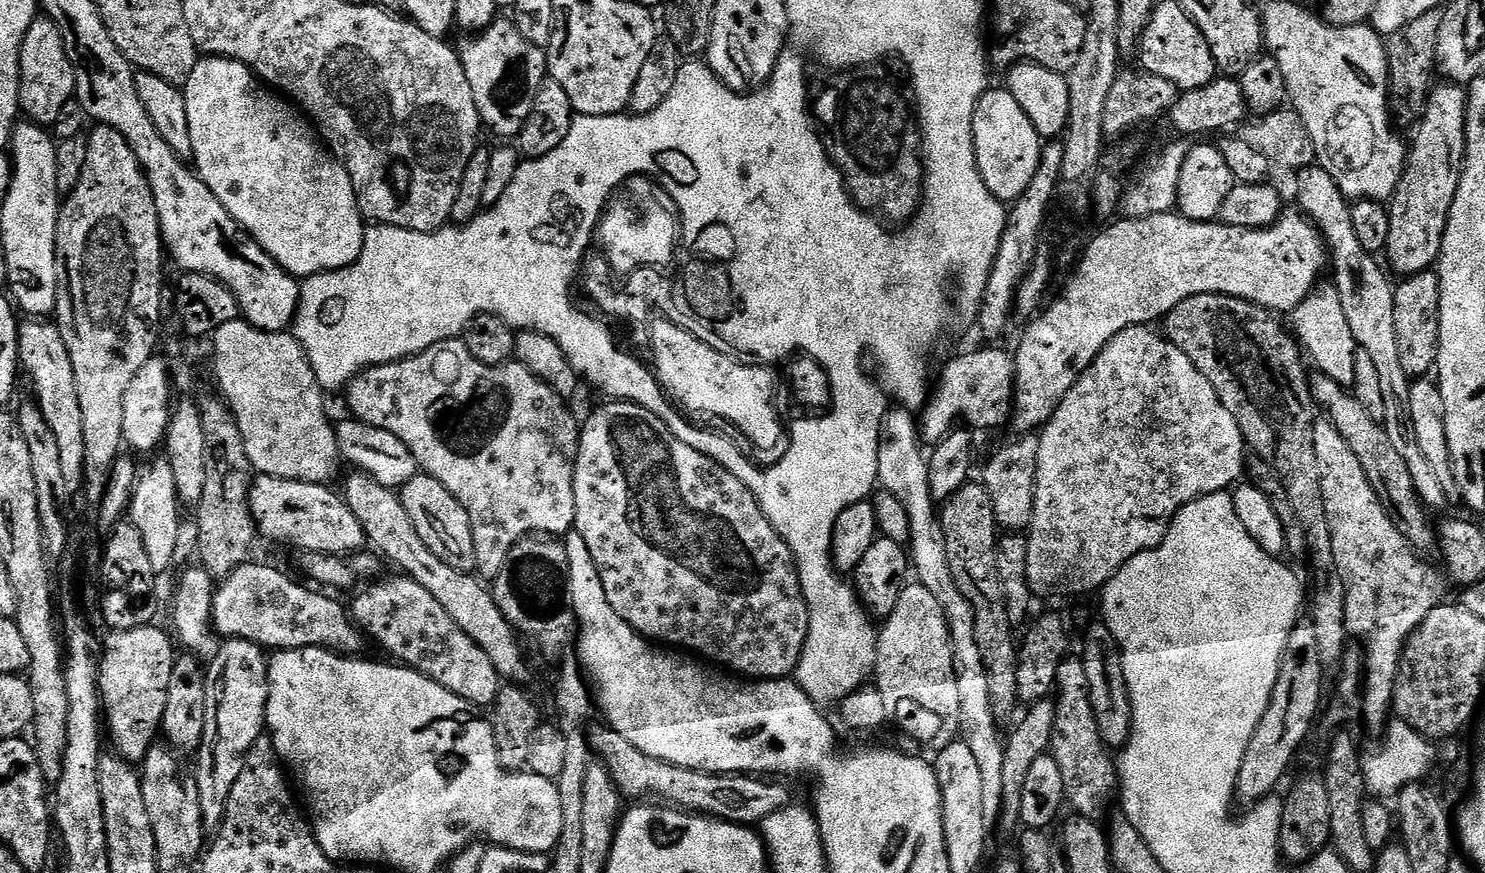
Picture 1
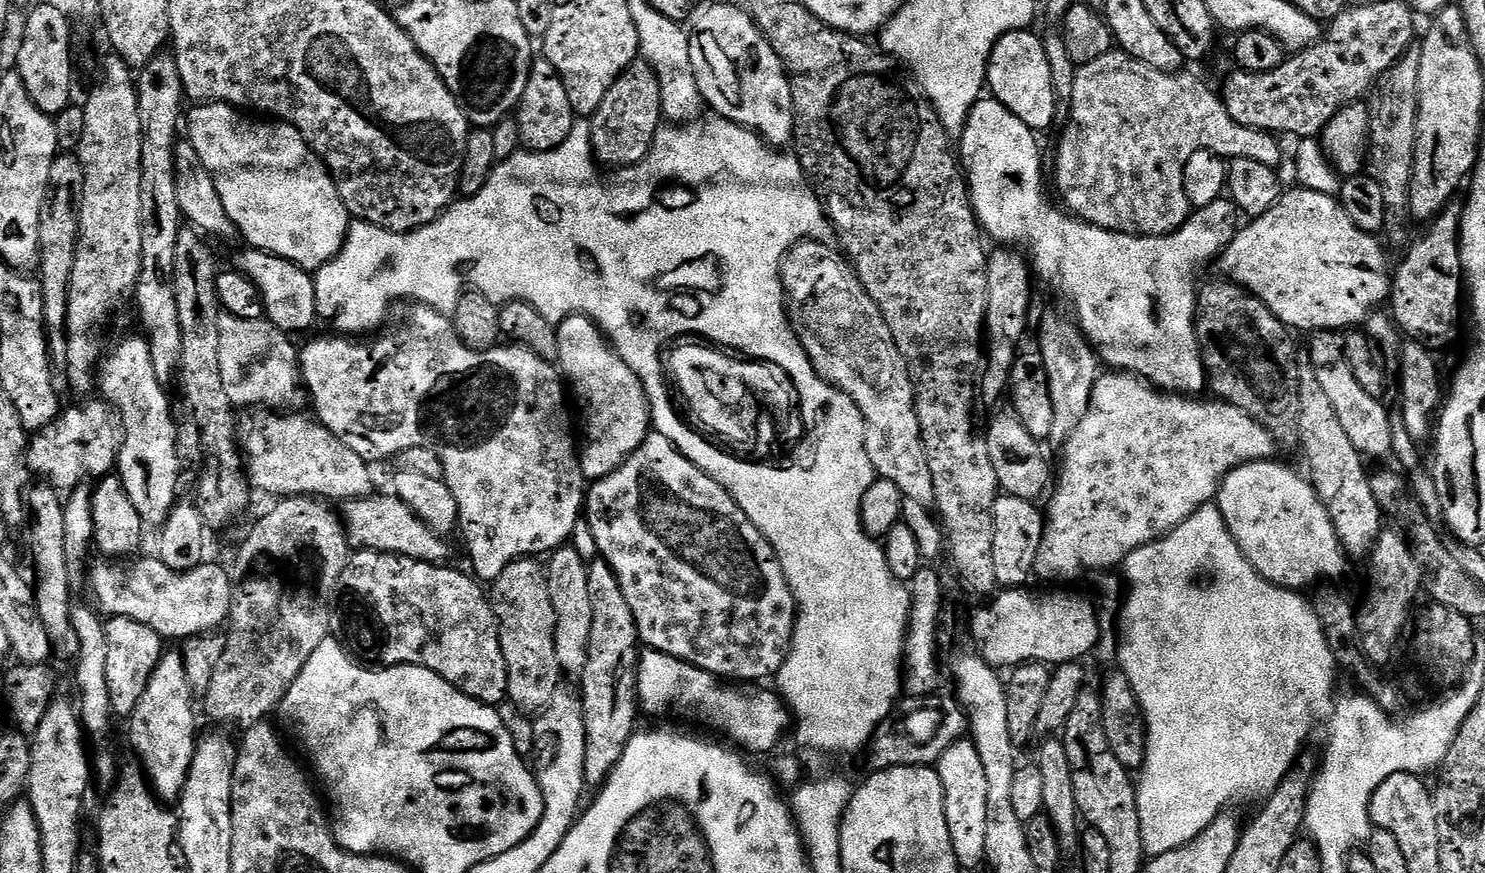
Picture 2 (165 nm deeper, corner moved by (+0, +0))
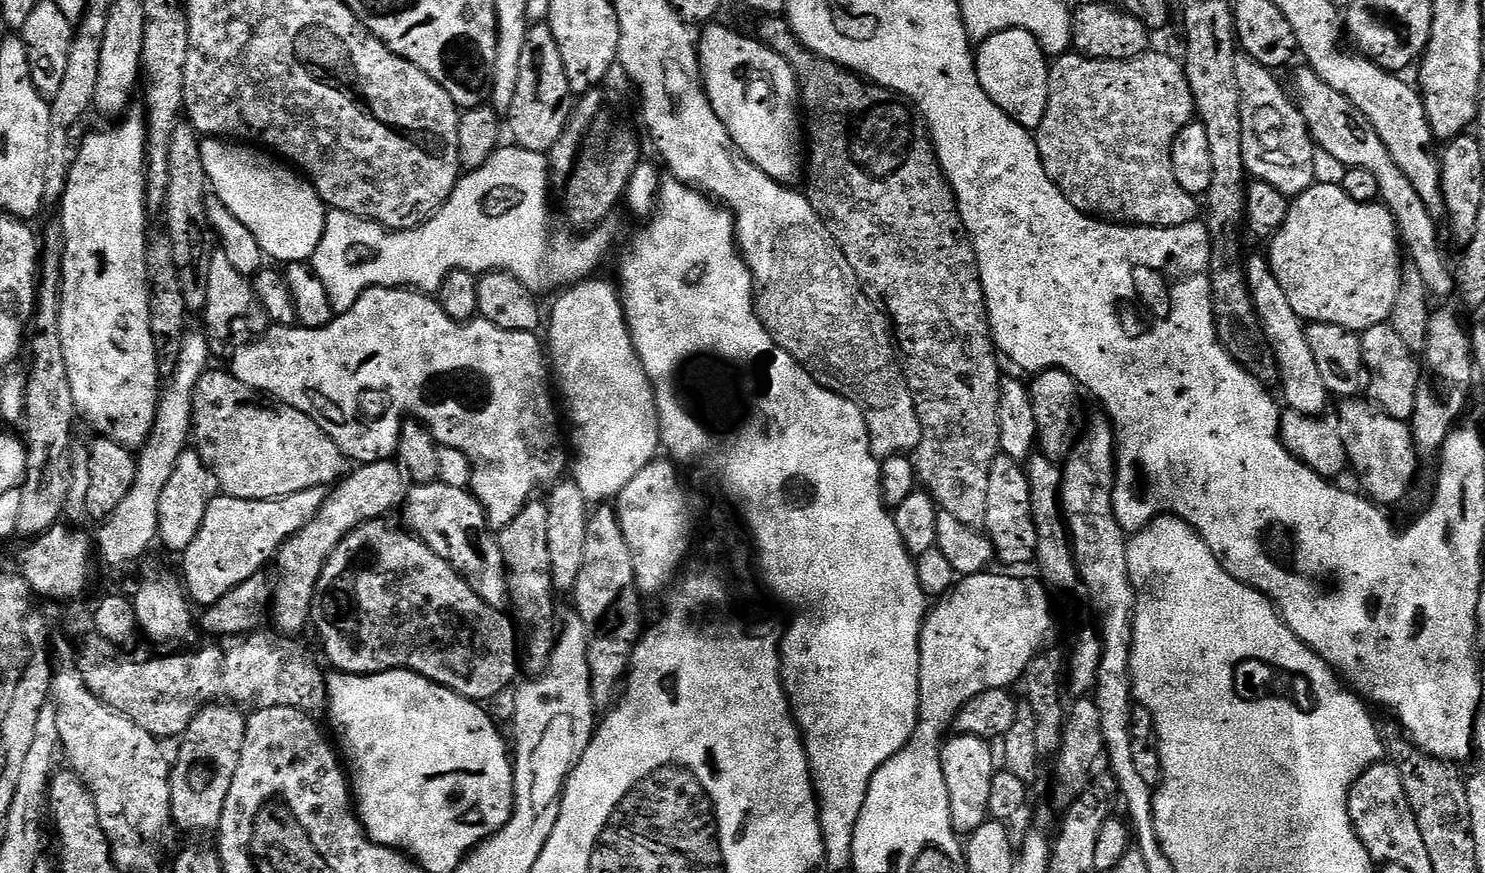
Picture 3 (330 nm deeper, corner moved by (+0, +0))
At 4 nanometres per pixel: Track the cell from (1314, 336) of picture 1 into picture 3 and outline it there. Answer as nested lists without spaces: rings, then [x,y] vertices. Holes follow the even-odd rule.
[[[1344,398],[1339,401],[1338,427],[1348,451],[1350,468],[1356,471],[1361,486],[1365,488],[1363,491],[1377,505],[1396,504],[1407,498],[1416,480],[1418,453],[1412,441],[1412,429],[1405,421],[1395,420],[1375,403],[1365,400]]]

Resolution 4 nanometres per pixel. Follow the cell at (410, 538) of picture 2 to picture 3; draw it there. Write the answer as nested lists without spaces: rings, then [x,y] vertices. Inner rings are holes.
[[[439,482],[413,483],[408,489],[408,499],[402,504],[403,510],[403,527],[422,542],[426,542],[430,546],[430,550],[434,550],[434,554],[438,554],[438,558],[445,560],[453,570],[460,573],[464,581],[476,591],[478,598],[482,598],[492,608],[498,609],[503,609],[509,603],[508,575],[504,569],[500,541],[497,533],[488,525],[484,507],[480,505],[478,498],[473,496],[468,488],[446,486]]]

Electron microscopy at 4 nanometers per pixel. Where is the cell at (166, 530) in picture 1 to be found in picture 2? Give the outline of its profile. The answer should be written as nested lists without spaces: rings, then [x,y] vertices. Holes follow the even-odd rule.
[[[137,334],[137,336],[132,336],[129,340],[124,340],[112,353],[105,355],[101,359],[98,365],[98,392],[101,397],[111,407],[115,408],[117,416],[120,418],[120,423],[124,426],[124,441],[120,447],[120,458],[118,461],[118,475],[122,482],[122,486],[125,487],[126,494],[130,496],[130,502],[134,502],[134,510],[138,510],[140,517],[144,519],[145,525],[152,526],[162,526],[166,522],[166,518],[170,514],[172,507],[178,503],[178,489],[180,488],[180,467],[178,466],[178,446],[176,445],[176,421],[177,417],[172,416],[172,404],[168,401],[168,396],[166,393],[165,385],[158,382],[158,374],[154,374],[154,362],[150,362],[150,350],[148,349],[148,341],[143,335]]]

